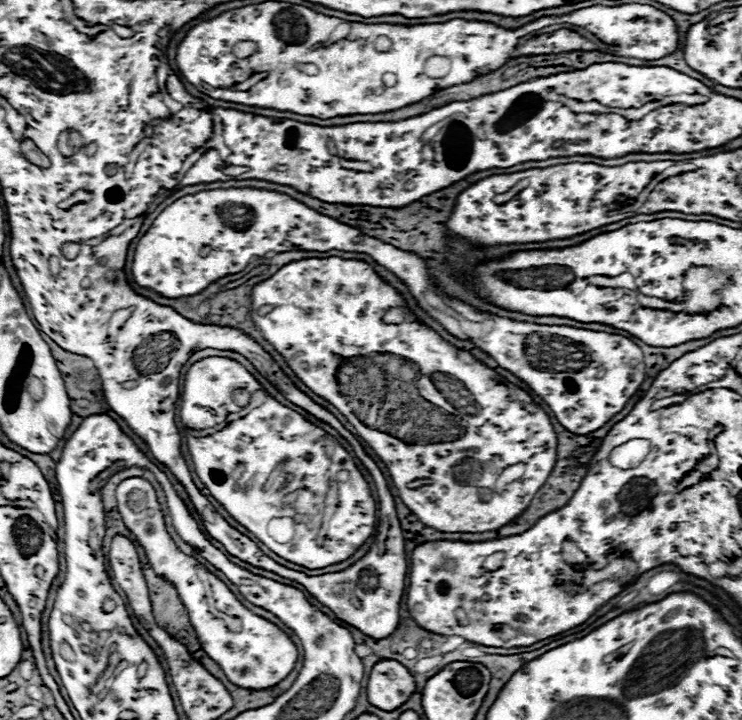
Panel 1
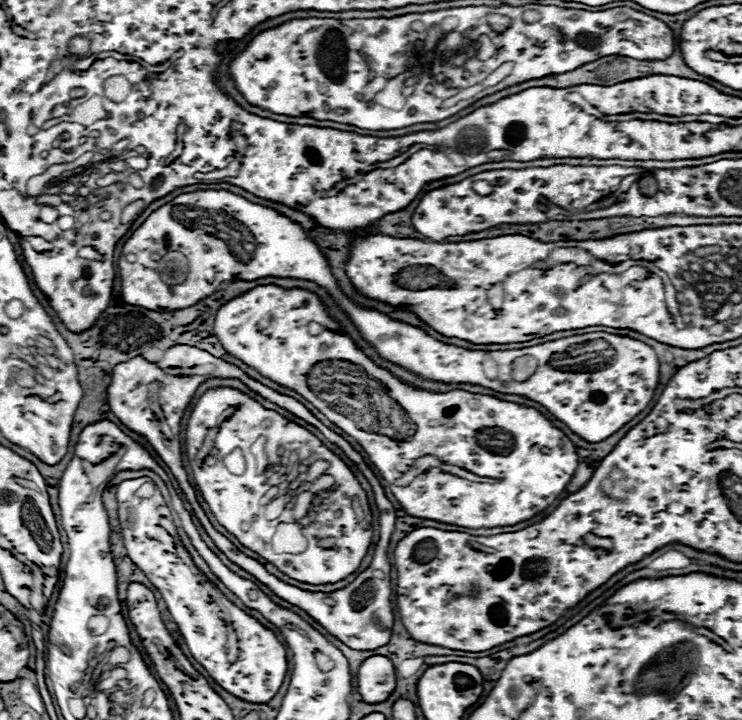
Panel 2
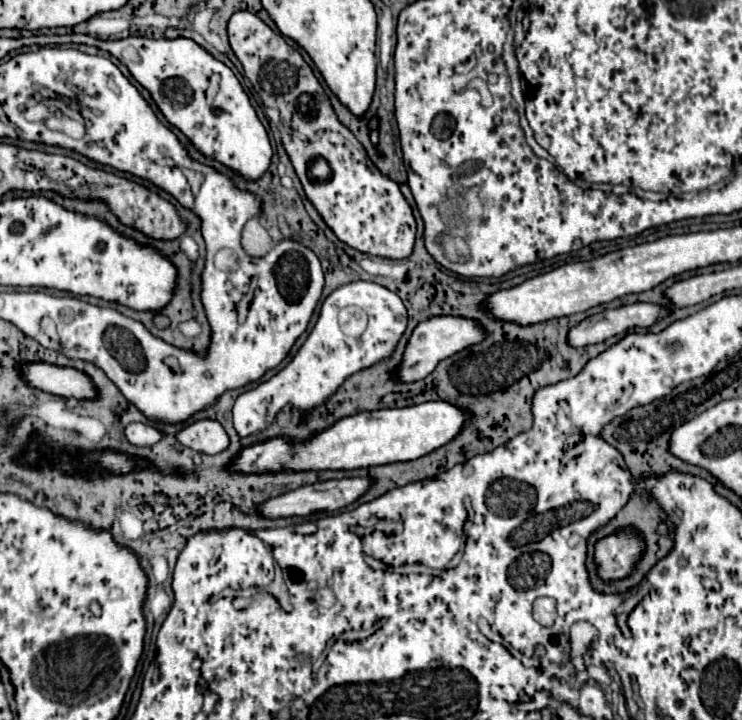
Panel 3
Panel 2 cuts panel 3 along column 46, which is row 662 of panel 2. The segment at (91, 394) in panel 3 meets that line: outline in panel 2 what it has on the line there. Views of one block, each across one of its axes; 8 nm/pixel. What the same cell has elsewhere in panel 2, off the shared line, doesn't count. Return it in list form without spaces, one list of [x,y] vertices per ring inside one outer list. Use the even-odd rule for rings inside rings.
[[[370,656],[370,660],[364,660],[358,670],[358,692],[368,704],[388,700],[396,688],[396,682],[394,664],[386,656]]]

